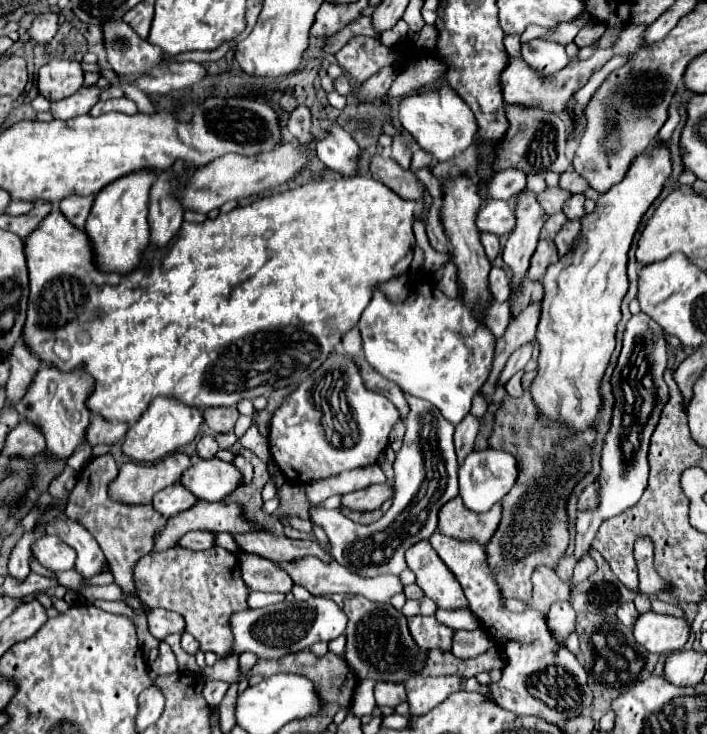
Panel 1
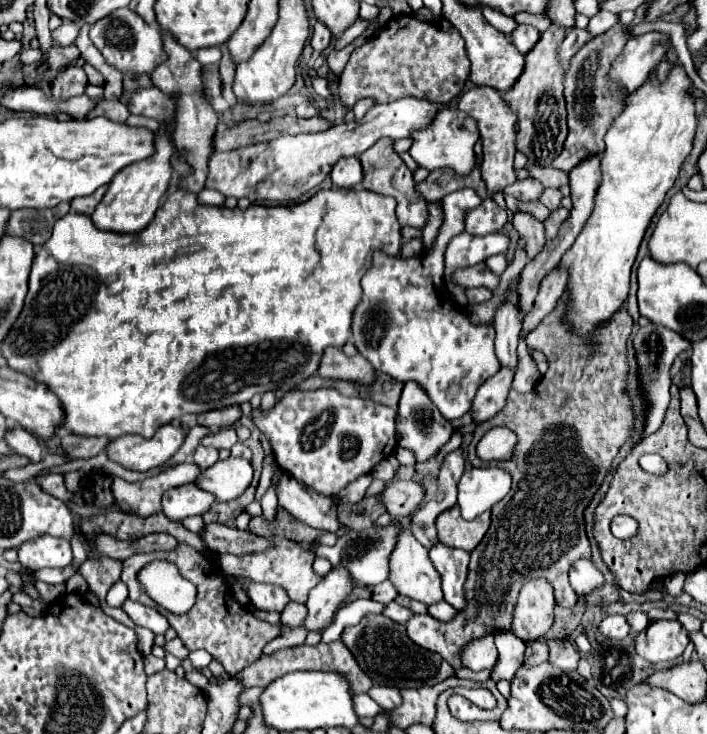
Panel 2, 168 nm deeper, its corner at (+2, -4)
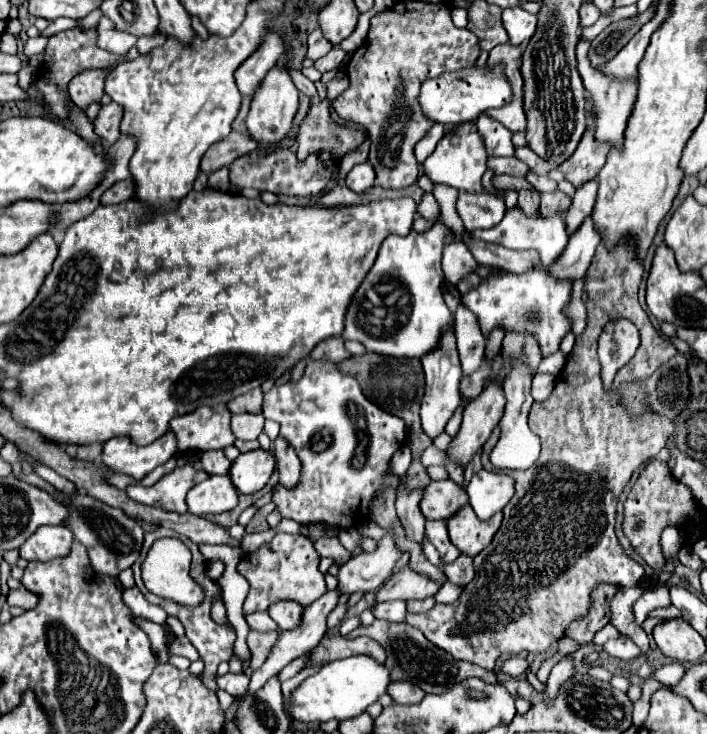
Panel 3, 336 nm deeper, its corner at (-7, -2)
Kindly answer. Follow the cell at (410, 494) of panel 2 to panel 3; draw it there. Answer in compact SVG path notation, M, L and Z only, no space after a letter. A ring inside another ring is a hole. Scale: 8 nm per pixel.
M446 478L428 484L420 508L428 520L448 520L466 504L468 504L466 490L462 486L456 486L456 482L452 482L450 478Z

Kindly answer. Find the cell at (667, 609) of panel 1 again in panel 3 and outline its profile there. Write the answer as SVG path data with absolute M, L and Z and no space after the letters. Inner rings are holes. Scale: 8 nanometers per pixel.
M666 606L666 608L656 608L652 612L652 616L660 618L660 620L670 620L670 618L680 618L682 614L680 614L680 610L676 606Z

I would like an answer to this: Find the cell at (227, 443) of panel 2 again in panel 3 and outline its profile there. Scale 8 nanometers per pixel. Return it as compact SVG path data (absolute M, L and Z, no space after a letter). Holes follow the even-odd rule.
M226 404L199 406L192 414L184 414L170 422L170 430L176 434L180 452L206 452L220 450L234 444L230 430L232 412Z

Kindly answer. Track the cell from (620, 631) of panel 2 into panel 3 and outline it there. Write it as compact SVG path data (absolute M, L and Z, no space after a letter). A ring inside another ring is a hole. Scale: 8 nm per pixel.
M618 638L618 640L608 640L604 644L604 652L612 658L618 658L618 660L634 660L640 656L640 648L636 644L632 644L632 640L628 638Z

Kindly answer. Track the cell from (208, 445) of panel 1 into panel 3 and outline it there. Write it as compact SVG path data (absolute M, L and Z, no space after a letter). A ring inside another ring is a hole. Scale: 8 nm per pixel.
M208 450L204 454L200 454L200 464L202 464L202 470L208 472L210 476L212 474L228 474L232 462L228 458L224 458L224 452L222 450Z

